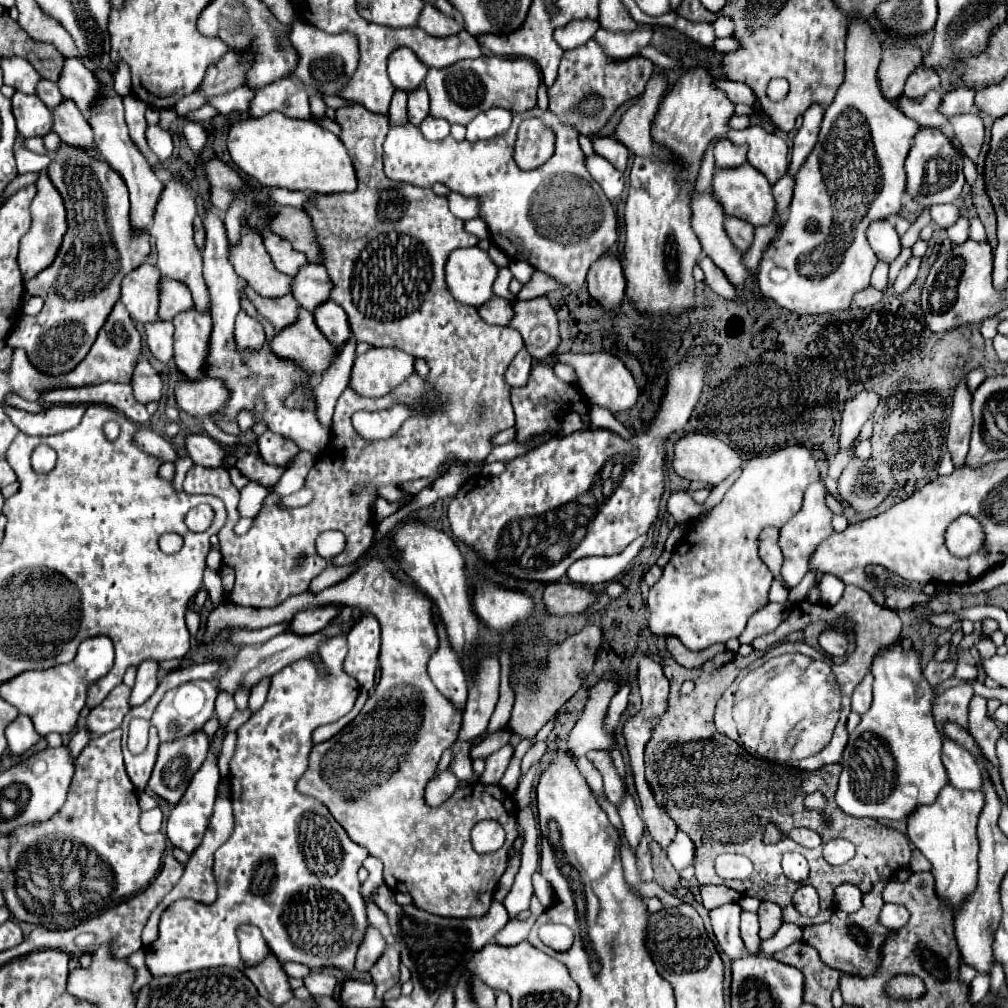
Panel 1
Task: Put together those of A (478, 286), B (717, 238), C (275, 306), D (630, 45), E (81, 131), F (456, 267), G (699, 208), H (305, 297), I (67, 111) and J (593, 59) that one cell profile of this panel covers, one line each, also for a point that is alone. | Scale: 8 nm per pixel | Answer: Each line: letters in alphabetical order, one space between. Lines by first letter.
A F
B G
C
D
E I
H
J

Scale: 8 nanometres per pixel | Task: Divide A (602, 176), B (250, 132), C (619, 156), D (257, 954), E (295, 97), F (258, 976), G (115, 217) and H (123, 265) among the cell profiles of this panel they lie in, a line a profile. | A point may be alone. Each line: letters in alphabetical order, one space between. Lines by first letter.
A
B
C
D
E
F
G H

